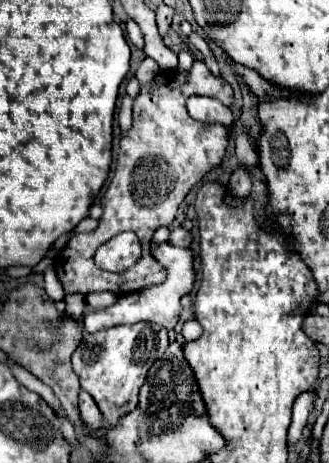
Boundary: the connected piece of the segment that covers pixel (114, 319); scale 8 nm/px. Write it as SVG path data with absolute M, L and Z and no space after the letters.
M154 242L151 244L151 253L153 257L159 261L163 267L167 267L167 279L161 285L153 285L147 287L143 291L137 293L129 293L119 297L111 307L101 309L101 311L89 311L83 317L81 322L83 329L87 333L95 333L99 329L107 329L107 327L117 327L117 325L131 325L131 323L139 323L139 321L147 321L147 323L157 323L163 325L165 329L173 329L179 323L179 315L181 315L181 297L187 295L193 289L195 283L195 271L193 271L193 251L191 249L183 249L183 247L175 247L171 243L164 242L156 246Z

